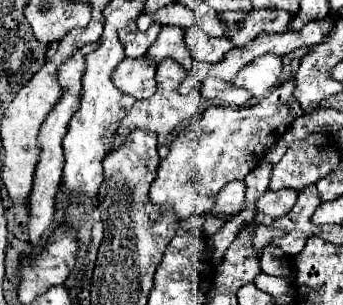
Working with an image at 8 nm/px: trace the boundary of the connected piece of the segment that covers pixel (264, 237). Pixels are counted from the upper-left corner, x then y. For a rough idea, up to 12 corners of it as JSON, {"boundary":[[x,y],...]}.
{"boundary":[[269,225],[255,227],[255,249],[261,251],[273,241],[283,235],[281,229]]}

